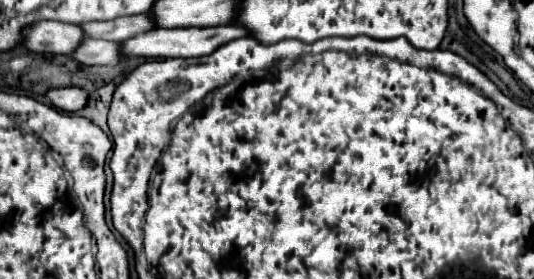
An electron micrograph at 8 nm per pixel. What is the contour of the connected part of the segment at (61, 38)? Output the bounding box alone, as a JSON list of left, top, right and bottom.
[23,20,87,54]

